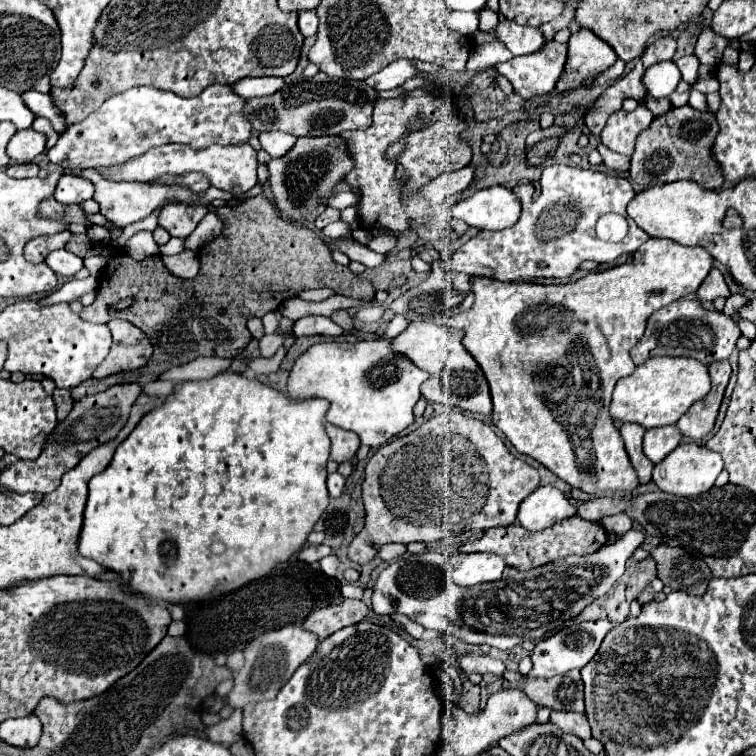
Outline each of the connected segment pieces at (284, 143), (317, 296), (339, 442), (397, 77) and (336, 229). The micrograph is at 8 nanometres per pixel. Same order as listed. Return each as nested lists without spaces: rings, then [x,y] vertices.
[[[268,131],[260,133],[260,145],[264,151],[270,153],[270,157],[280,157],[292,149],[292,143],[296,143],[294,135],[288,135],[284,131]]]
[[[322,287],[322,289],[308,289],[308,291],[302,291],[298,297],[300,297],[300,299],[306,299],[306,301],[324,301],[324,299],[328,299],[328,297],[332,297],[332,295],[336,295],[332,289]]]
[[[326,423],[326,431],[328,431],[328,437],[332,439],[332,449],[330,449],[330,459],[336,461],[336,463],[342,463],[342,461],[350,461],[358,447],[360,447],[360,439],[356,433],[352,431],[346,431],[346,429],[340,429],[336,425],[330,425]]]
[[[398,59],[394,63],[390,63],[388,67],[384,67],[382,71],[378,71],[376,75],[368,77],[366,83],[378,91],[386,91],[386,89],[402,87],[408,79],[416,77],[418,73],[420,71],[418,71],[414,59]]]
[[[338,219],[338,221],[334,221],[334,223],[328,223],[328,225],[322,229],[322,235],[328,237],[328,239],[348,237],[348,235],[350,235],[350,225],[344,223],[342,219]]]

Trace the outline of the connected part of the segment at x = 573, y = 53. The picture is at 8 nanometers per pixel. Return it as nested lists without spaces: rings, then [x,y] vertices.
[[[580,29],[570,35],[568,61],[556,85],[558,91],[572,91],[584,77],[606,71],[616,61],[616,51],[590,29]]]

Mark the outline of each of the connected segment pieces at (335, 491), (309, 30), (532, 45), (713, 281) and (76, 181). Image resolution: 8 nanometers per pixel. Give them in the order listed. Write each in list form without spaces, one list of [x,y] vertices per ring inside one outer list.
[[[330,473],[328,475],[328,493],[330,497],[340,497],[344,491],[344,483],[346,479],[340,473]]]
[[[300,11],[298,13],[298,27],[300,27],[300,33],[304,37],[316,35],[316,29],[318,29],[318,15],[316,15],[316,11]]]
[[[500,21],[498,23],[498,39],[506,43],[506,47],[514,55],[526,55],[530,51],[538,51],[544,45],[544,37],[534,27],[518,25],[516,21]]]
[[[712,269],[708,273],[708,277],[704,279],[704,283],[698,287],[696,295],[698,295],[700,301],[712,303],[716,297],[728,297],[730,291],[728,291],[728,285],[726,285],[722,273],[718,269]]]
[[[64,175],[58,181],[58,187],[54,191],[54,199],[72,205],[72,203],[82,203],[94,195],[94,183],[88,179],[82,179],[78,175]]]

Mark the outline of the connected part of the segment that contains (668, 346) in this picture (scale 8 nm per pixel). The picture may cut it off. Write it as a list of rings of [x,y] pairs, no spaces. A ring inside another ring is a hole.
[[[678,299],[676,303],[662,307],[648,319],[646,333],[642,335],[640,343],[632,347],[630,355],[636,365],[642,365],[646,359],[658,355],[680,355],[698,359],[700,363],[712,363],[728,359],[736,347],[738,337],[740,329],[732,317],[726,317],[720,311],[710,311],[696,299]]]

